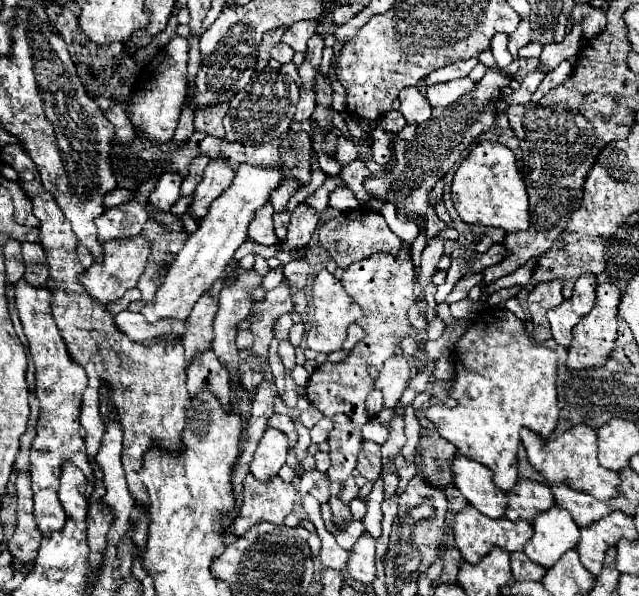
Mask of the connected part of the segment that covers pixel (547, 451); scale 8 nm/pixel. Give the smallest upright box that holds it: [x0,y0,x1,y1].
[521,425,621,501]

